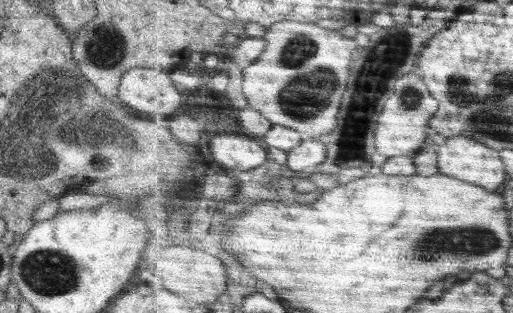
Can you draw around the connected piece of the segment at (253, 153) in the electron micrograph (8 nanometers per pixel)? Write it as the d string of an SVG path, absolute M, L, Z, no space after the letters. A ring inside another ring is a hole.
M216 135L211 141L211 151L214 159L232 169L240 167L250 171L268 161L270 152L266 151L260 142L246 135Z

